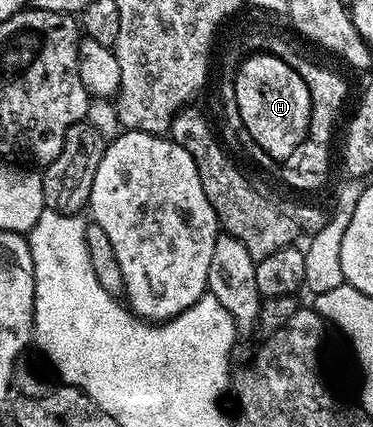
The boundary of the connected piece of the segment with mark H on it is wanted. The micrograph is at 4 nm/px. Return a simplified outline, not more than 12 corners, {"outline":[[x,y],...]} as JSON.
{"outline":[[271,52],[238,64],[232,91],[276,162],[310,130],[304,78]]}

